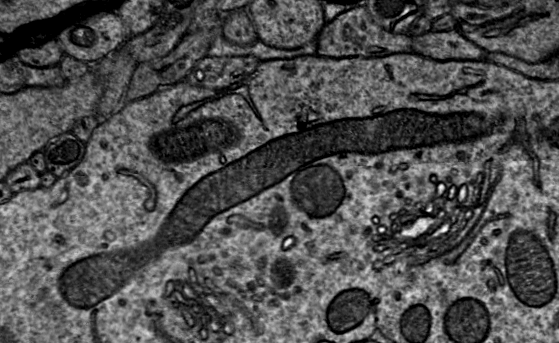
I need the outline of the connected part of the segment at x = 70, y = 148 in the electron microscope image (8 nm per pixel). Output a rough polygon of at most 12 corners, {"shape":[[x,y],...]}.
{"shape":[[72,132],[43,149],[46,168],[57,178],[83,158],[85,143]]}

